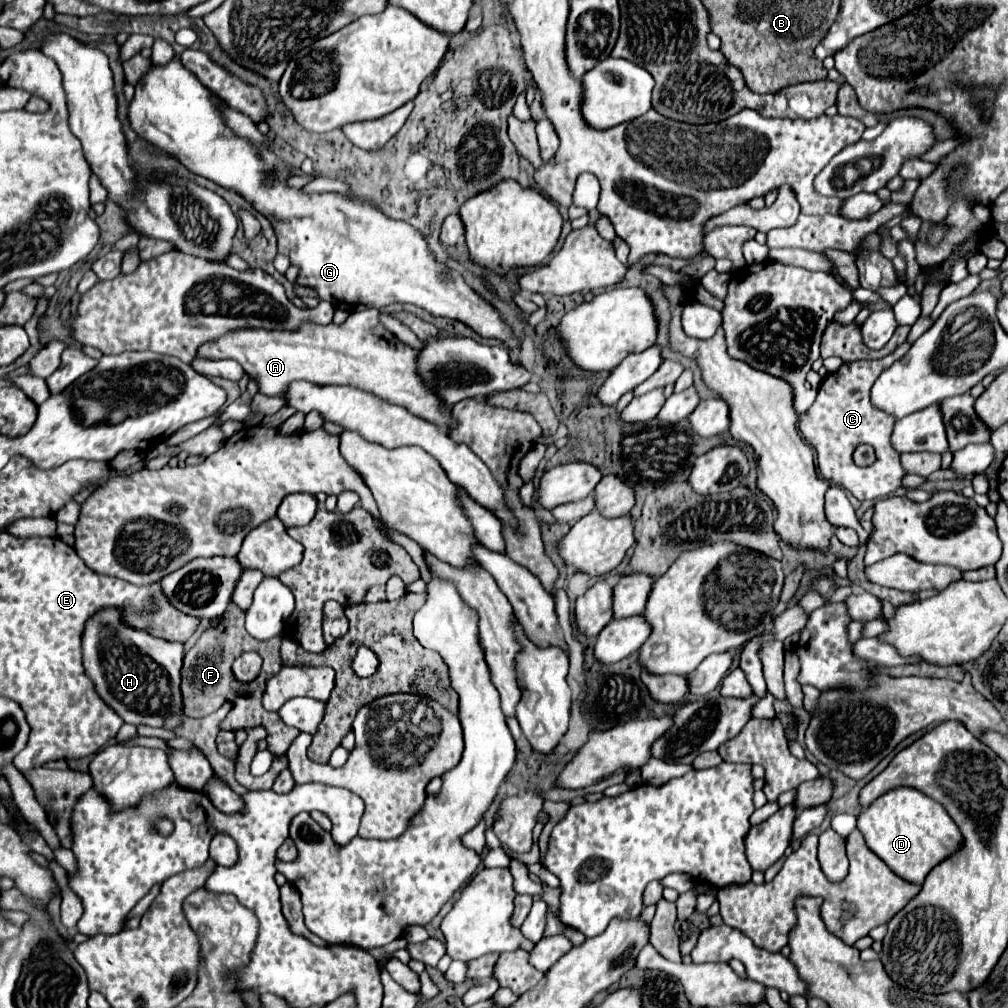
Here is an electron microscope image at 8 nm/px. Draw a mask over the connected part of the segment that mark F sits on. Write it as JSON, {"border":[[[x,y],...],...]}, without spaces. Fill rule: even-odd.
{"border":[[[229,604],[227,612],[217,618],[213,626],[209,626],[199,640],[193,644],[193,648],[185,654],[183,660],[183,682],[181,682],[181,692],[183,692],[183,712],[191,718],[203,718],[223,706],[223,702],[231,702],[231,710],[227,718],[221,722],[221,730],[239,730],[239,728],[253,728],[253,726],[262,726],[267,733],[267,750],[273,756],[283,756],[291,742],[300,734],[300,731],[283,724],[277,712],[267,712],[261,706],[261,696],[265,692],[265,684],[271,676],[275,676],[281,670],[281,656],[279,656],[279,646],[281,646],[283,636],[277,636],[275,640],[255,640],[249,636],[245,630],[245,612],[241,608],[235,608],[235,604]],[[229,648],[237,648],[237,656],[243,652],[257,652],[263,658],[263,668],[259,676],[253,682],[239,682],[233,676],[233,656]]]}

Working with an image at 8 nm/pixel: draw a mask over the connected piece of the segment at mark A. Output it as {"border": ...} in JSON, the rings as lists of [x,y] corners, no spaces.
{"border":[[[379,310],[351,312],[341,324],[301,324],[295,332],[267,332],[263,328],[247,328],[239,332],[227,332],[211,344],[202,344],[196,357],[211,360],[231,358],[237,360],[247,376],[257,382],[259,394],[285,396],[287,386],[293,380],[307,380],[319,386],[325,384],[347,384],[373,392],[383,400],[407,408],[413,416],[453,430],[457,420],[451,412],[441,410],[441,402],[427,388],[417,374],[419,350],[403,344],[393,332],[379,322]]]}

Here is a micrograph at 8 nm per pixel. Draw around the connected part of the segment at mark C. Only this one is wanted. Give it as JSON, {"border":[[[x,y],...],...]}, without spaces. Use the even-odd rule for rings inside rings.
{"border":[[[909,342],[901,344],[893,354],[881,360],[855,360],[845,362],[837,372],[829,374],[817,392],[813,406],[799,416],[799,430],[805,440],[815,448],[819,458],[819,472],[825,480],[849,490],[857,500],[875,500],[887,496],[903,486],[905,472],[899,464],[899,452],[891,446],[891,432],[895,424],[895,416],[887,416],[879,412],[869,398],[869,390],[879,374],[889,368],[893,362],[903,358],[903,354],[911,348]],[[867,442],[877,450],[877,462],[869,468],[855,468],[853,448],[857,444]]]}

